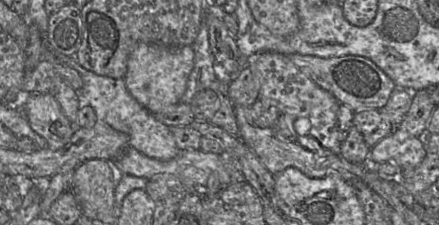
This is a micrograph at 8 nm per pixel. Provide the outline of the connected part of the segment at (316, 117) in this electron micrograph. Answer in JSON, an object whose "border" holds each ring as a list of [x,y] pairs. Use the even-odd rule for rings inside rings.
{"border":[[[259,52],[247,58],[247,66],[260,82],[259,99],[267,100],[279,110],[280,114],[285,115],[292,140],[296,140],[298,144],[319,155],[341,153],[342,142],[337,122],[340,103],[332,93],[307,77],[288,56],[281,53]],[[298,118],[305,118],[310,123],[310,128],[304,135],[297,135],[293,128],[294,122]]]}

